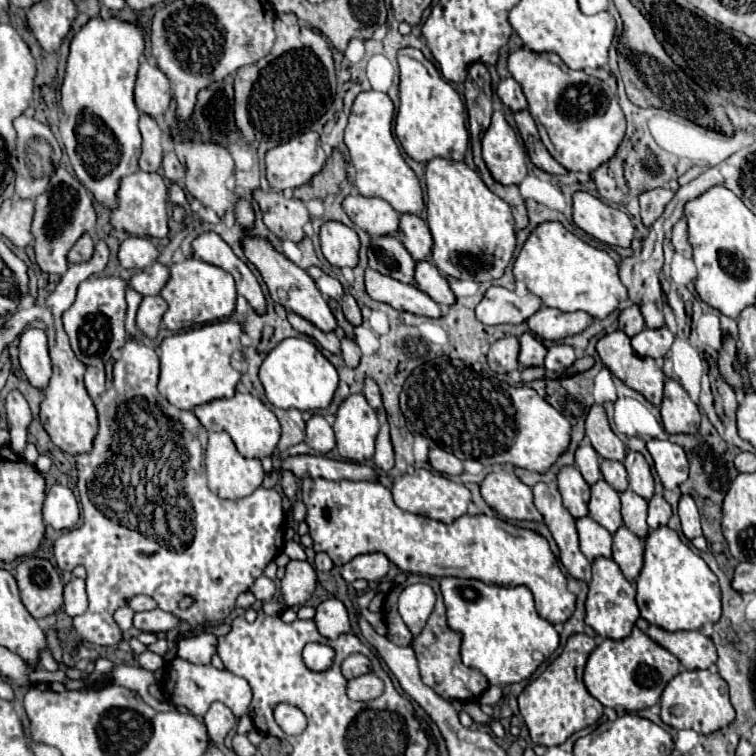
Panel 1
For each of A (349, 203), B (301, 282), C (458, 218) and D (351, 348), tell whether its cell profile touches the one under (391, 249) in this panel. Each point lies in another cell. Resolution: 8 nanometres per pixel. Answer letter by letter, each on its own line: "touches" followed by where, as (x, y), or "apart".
A: touches (384, 235)
B: apart
C: apart
D: apart

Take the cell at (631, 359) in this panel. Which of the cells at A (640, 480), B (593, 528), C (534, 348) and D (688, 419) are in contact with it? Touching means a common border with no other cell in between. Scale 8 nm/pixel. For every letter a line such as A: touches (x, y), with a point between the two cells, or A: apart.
A: apart
B: apart
C: apart
D: touches (663, 392)

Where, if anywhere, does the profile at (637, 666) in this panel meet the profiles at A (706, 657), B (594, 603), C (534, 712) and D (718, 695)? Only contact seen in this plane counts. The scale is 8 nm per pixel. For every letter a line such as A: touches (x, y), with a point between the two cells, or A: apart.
A: touches (659, 645)
B: touches (620, 638)
C: touches (585, 683)
D: touches (666, 684)

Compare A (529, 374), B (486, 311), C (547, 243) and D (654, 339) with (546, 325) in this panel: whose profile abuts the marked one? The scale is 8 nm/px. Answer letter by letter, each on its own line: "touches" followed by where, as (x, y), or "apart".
A: apart
B: touches (533, 314)
C: touches (569, 311)
D: apart

